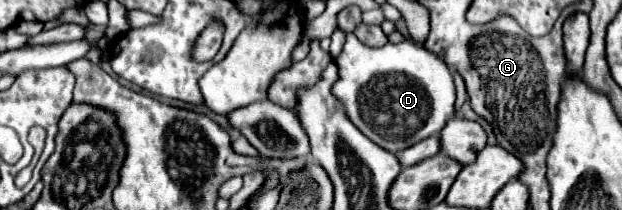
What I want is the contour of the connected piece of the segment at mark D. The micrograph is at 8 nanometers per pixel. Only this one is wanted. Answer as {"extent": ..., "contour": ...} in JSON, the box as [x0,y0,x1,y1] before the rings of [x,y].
{"extent":[333,32,455,152],"contour":[[[349,32],[343,52],[335,62],[339,66],[339,80],[333,86],[335,96],[345,104],[351,122],[369,140],[389,152],[399,152],[401,148],[409,148],[425,140],[427,136],[437,134],[445,126],[445,120],[455,114],[455,86],[447,64],[439,56],[435,56],[433,52],[429,54],[427,48],[417,46],[411,40],[405,40],[401,44],[389,42],[383,48],[369,48],[361,44],[353,32]]]}

